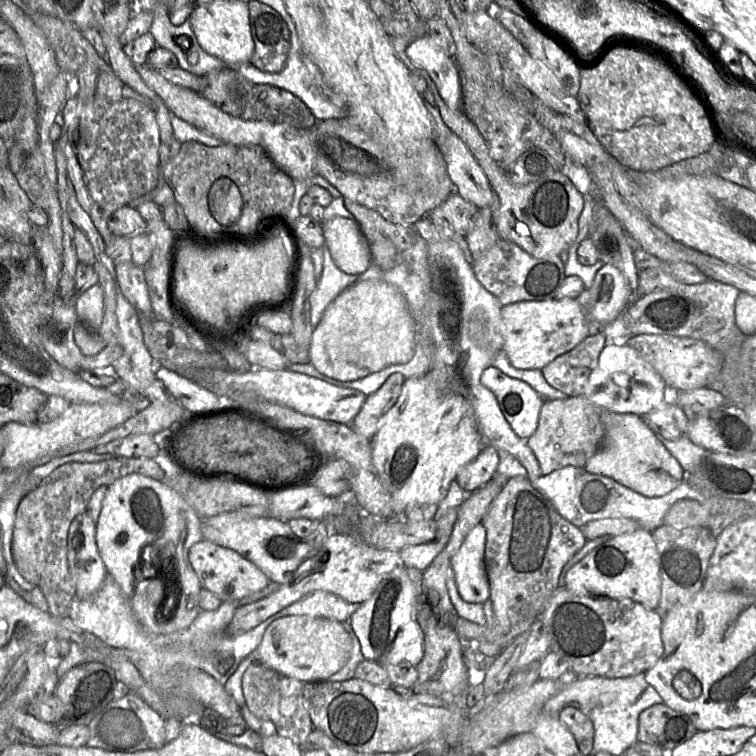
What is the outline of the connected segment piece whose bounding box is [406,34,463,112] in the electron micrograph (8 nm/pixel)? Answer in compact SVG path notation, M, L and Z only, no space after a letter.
M429 34L411 42L406 53L416 66L428 73L444 102L451 109L463 112L459 69L455 57L451 57Z

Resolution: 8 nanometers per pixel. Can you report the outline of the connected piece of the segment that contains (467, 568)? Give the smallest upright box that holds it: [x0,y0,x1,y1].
[451,524,490,604]

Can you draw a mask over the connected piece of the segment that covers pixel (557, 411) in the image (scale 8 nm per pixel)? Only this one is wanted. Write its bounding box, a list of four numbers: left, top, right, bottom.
[526,395,603,476]

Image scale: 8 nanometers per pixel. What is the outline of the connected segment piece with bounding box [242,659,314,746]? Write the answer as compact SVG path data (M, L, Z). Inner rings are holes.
M253 660L245 670L242 689L249 710L258 718L271 721L278 735L301 746L314 730L303 697L303 683Z

